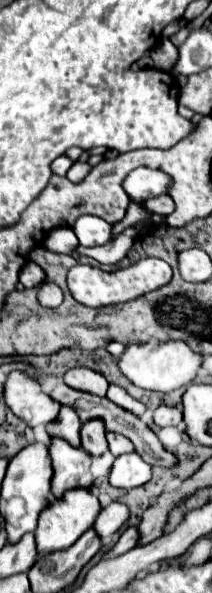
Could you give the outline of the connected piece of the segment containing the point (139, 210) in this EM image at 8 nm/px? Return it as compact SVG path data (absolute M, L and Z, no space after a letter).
M130 201L128 211L122 221L116 223L112 228L112 239L115 239L124 229L143 222L149 222L152 219L152 213L133 201Z

